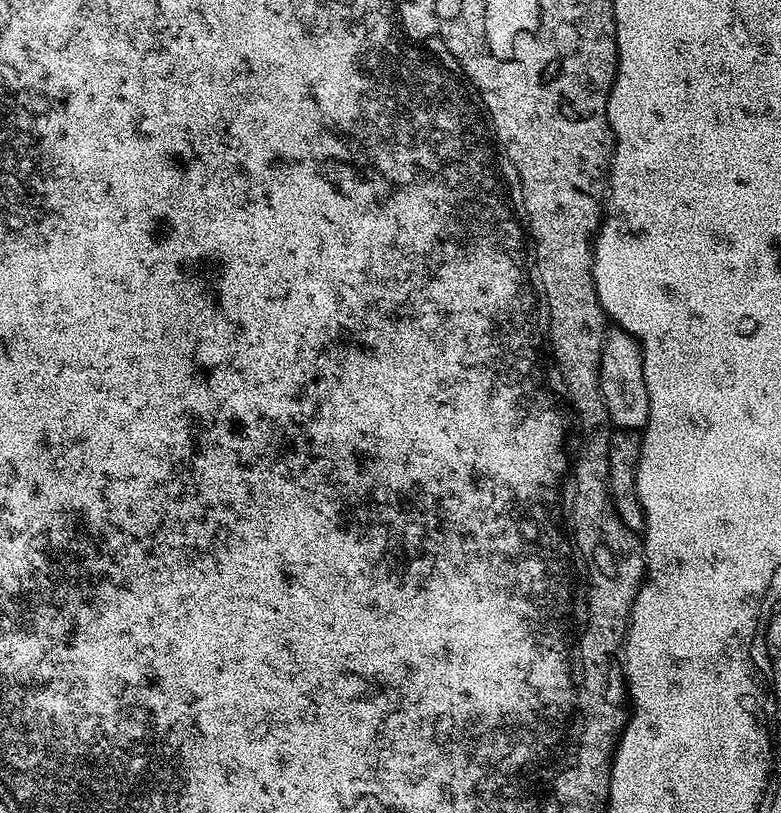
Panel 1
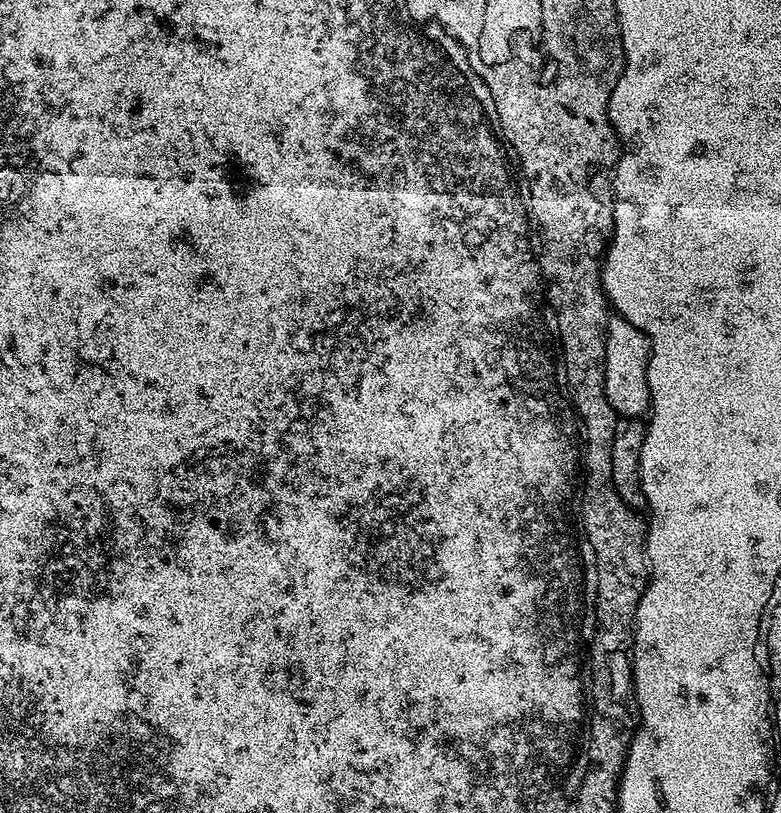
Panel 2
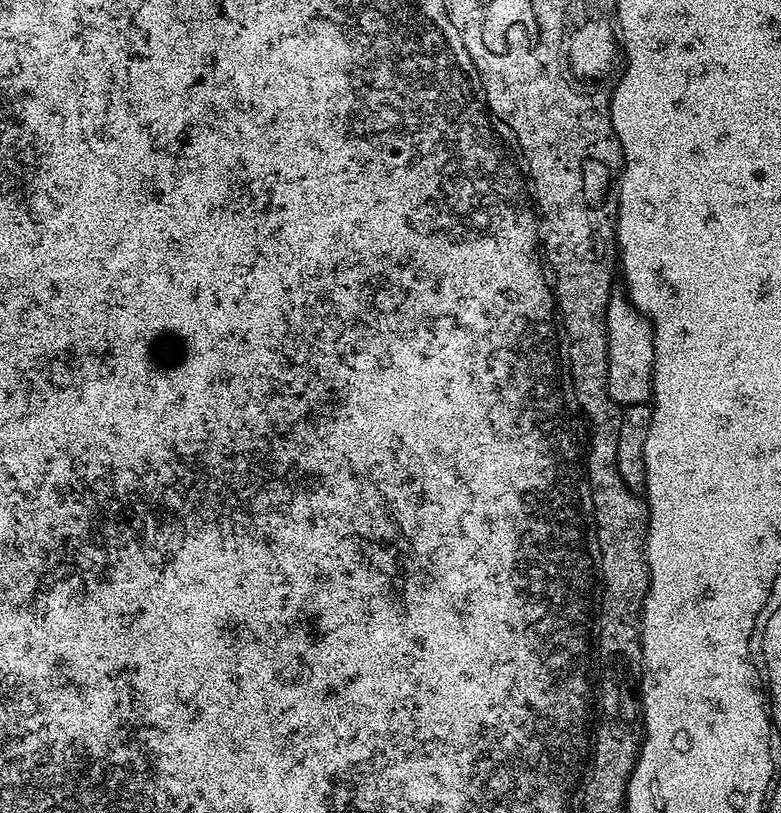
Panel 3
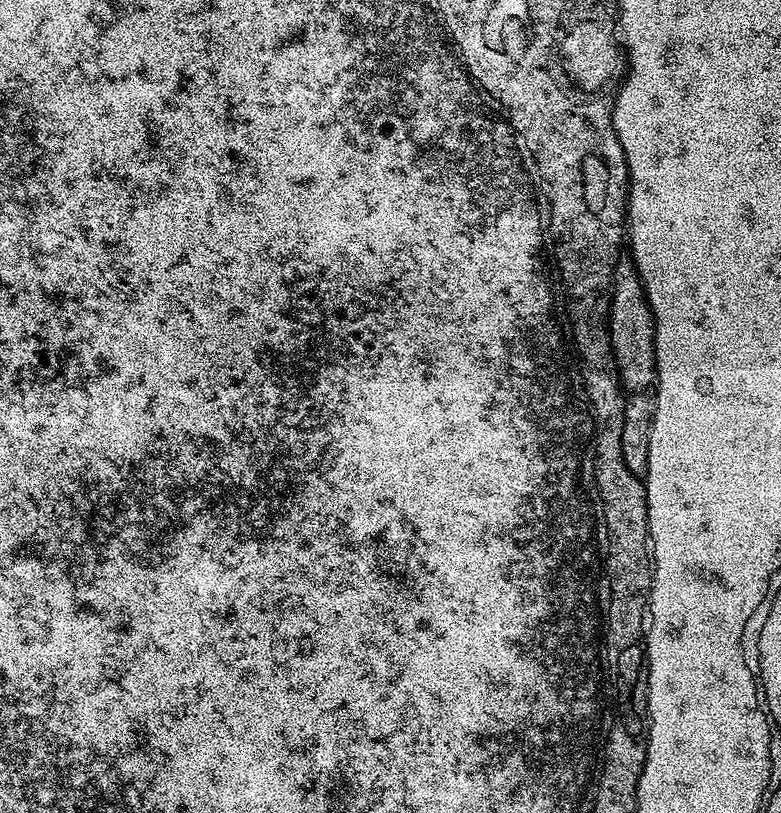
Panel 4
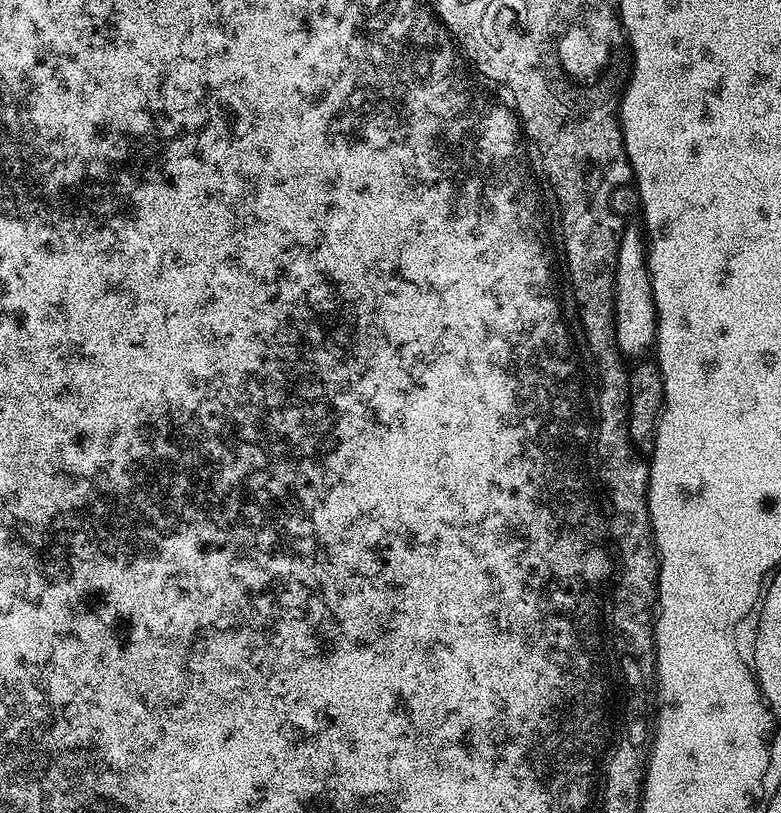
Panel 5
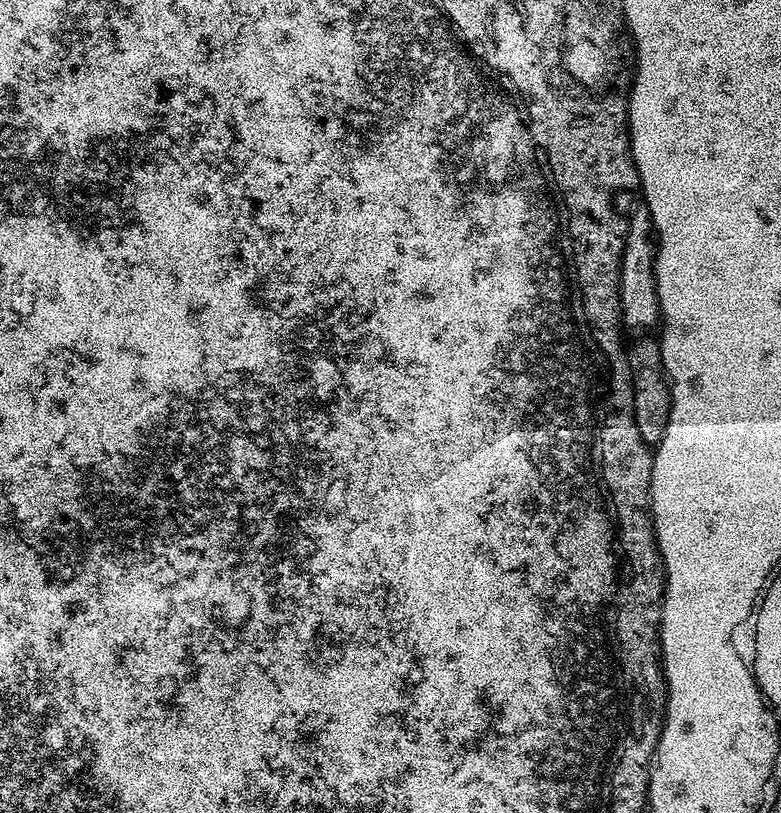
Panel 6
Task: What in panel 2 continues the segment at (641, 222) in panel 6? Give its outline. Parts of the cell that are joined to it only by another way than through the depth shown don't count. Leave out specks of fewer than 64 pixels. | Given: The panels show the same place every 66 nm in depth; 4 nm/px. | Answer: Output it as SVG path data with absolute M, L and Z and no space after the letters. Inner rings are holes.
M609 315L604 339L604 393L617 417L640 418L649 411L652 395L648 385L648 357L651 354L647 334L622 317Z

